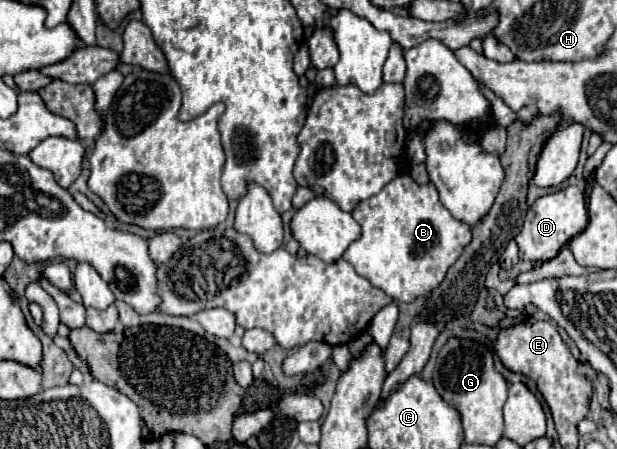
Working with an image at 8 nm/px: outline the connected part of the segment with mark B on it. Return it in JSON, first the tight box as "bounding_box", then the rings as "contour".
{"bounding_box":[342,173,472,303],"contour":[[[406,173],[394,177],[380,193],[360,201],[352,217],[360,223],[362,233],[342,257],[358,275],[366,277],[396,303],[410,303],[432,293],[472,239],[470,225],[454,219],[446,211],[436,187],[432,183],[418,185]]]}

